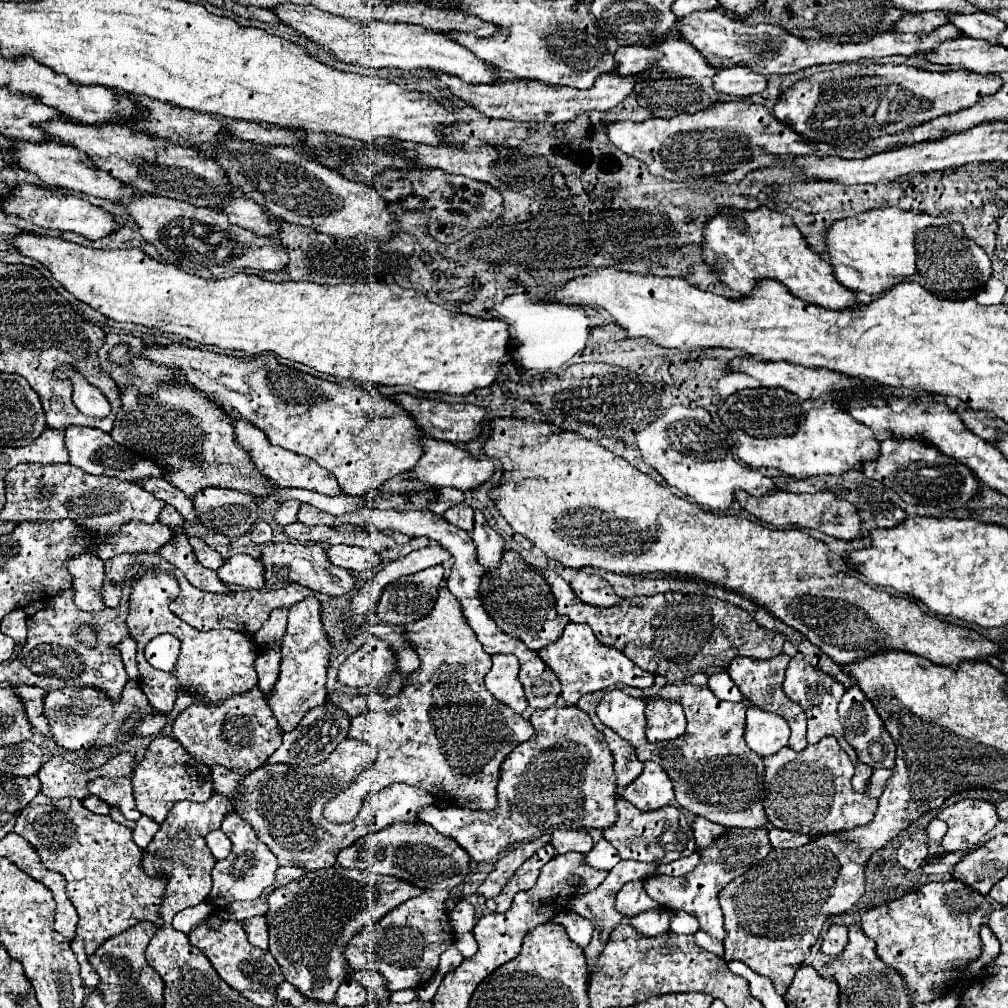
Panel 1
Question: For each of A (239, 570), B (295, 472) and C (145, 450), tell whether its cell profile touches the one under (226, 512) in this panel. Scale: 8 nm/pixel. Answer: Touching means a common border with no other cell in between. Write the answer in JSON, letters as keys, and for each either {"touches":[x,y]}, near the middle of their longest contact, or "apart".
{"A":"apart","B":"apart","C":{"touches":[225,488]}}

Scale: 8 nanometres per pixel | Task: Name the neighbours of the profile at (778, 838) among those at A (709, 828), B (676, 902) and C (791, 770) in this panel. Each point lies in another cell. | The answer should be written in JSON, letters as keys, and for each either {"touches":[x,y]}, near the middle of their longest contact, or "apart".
{"A":"apart","B":{"touches":[769,838]},"C":{"touches":[784,830]}}

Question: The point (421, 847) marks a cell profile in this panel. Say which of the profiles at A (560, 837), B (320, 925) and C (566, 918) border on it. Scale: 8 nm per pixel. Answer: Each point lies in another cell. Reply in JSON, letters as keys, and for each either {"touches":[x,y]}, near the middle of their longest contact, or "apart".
{"A":"apart","B":{"touches":[408,882]},"C":"apart"}

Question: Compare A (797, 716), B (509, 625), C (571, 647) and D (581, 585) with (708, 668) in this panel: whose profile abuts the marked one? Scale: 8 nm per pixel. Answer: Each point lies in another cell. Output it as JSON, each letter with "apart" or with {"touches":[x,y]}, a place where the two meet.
{"A":{"touches":[752,659]},"B":{"touches":[551,594]},"C":{"touches":[613,646]},"D":{"touches":[590,604]}}

